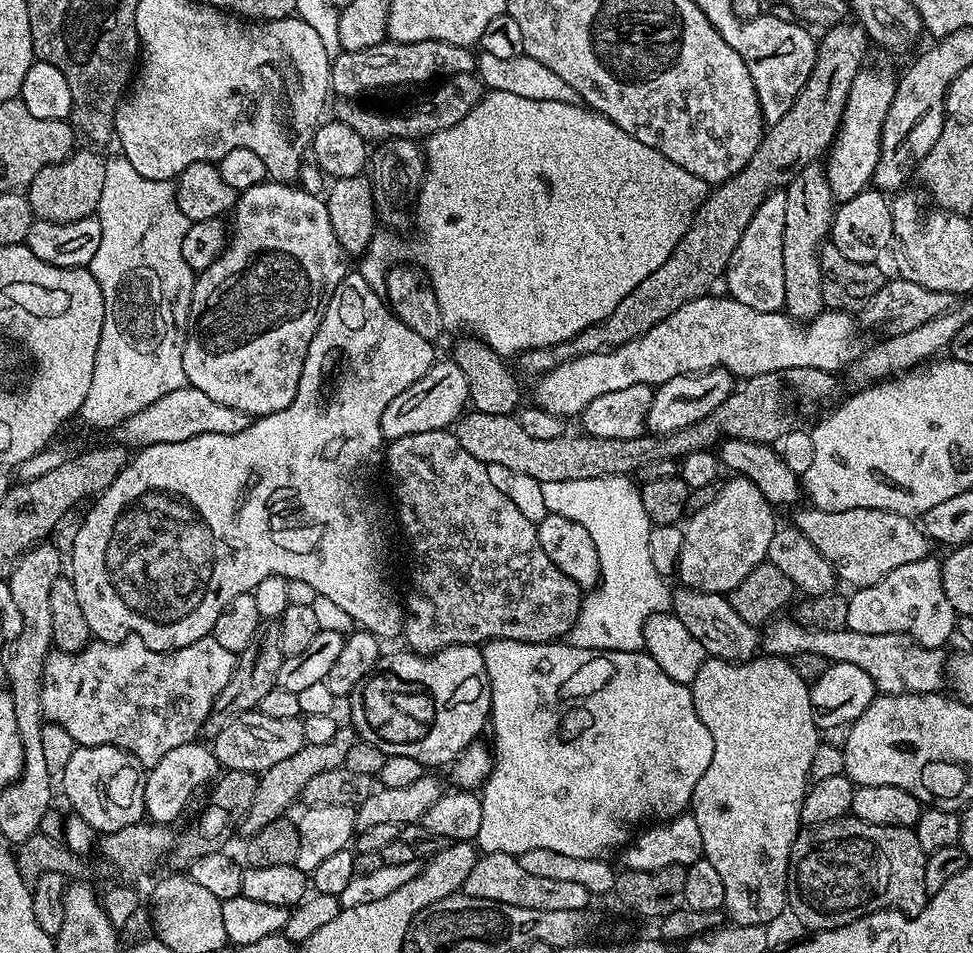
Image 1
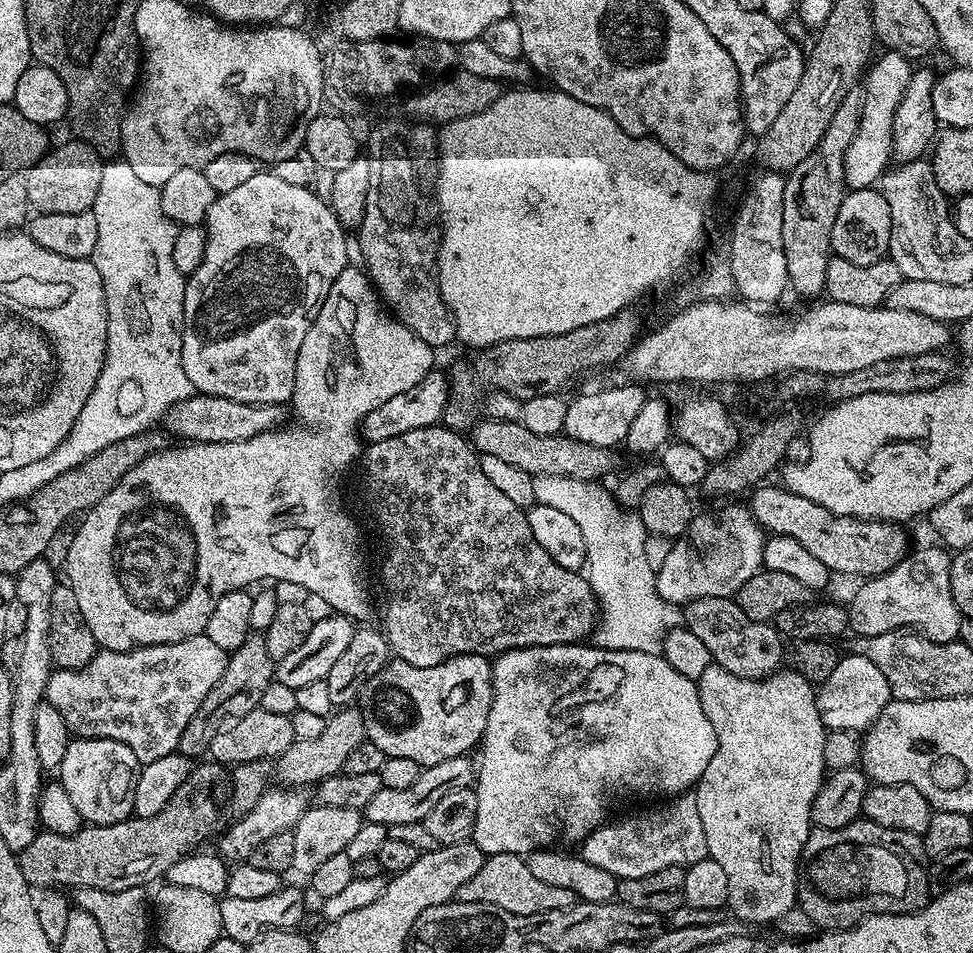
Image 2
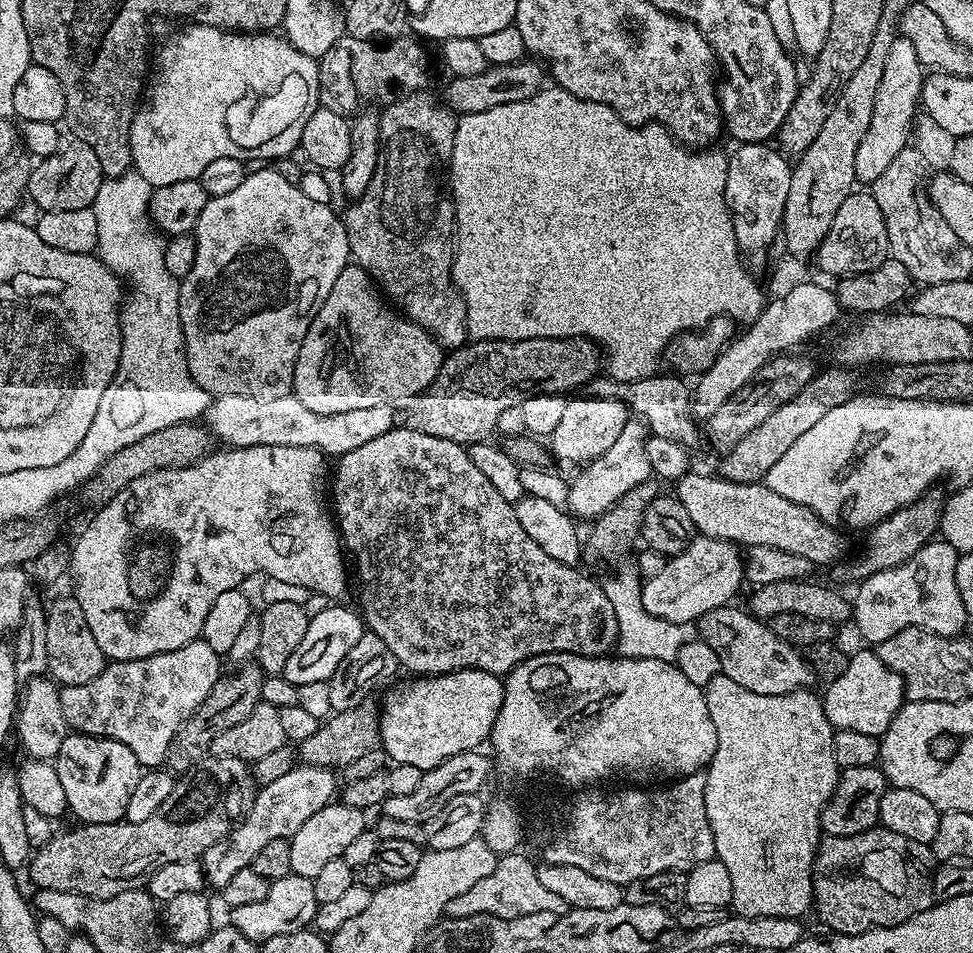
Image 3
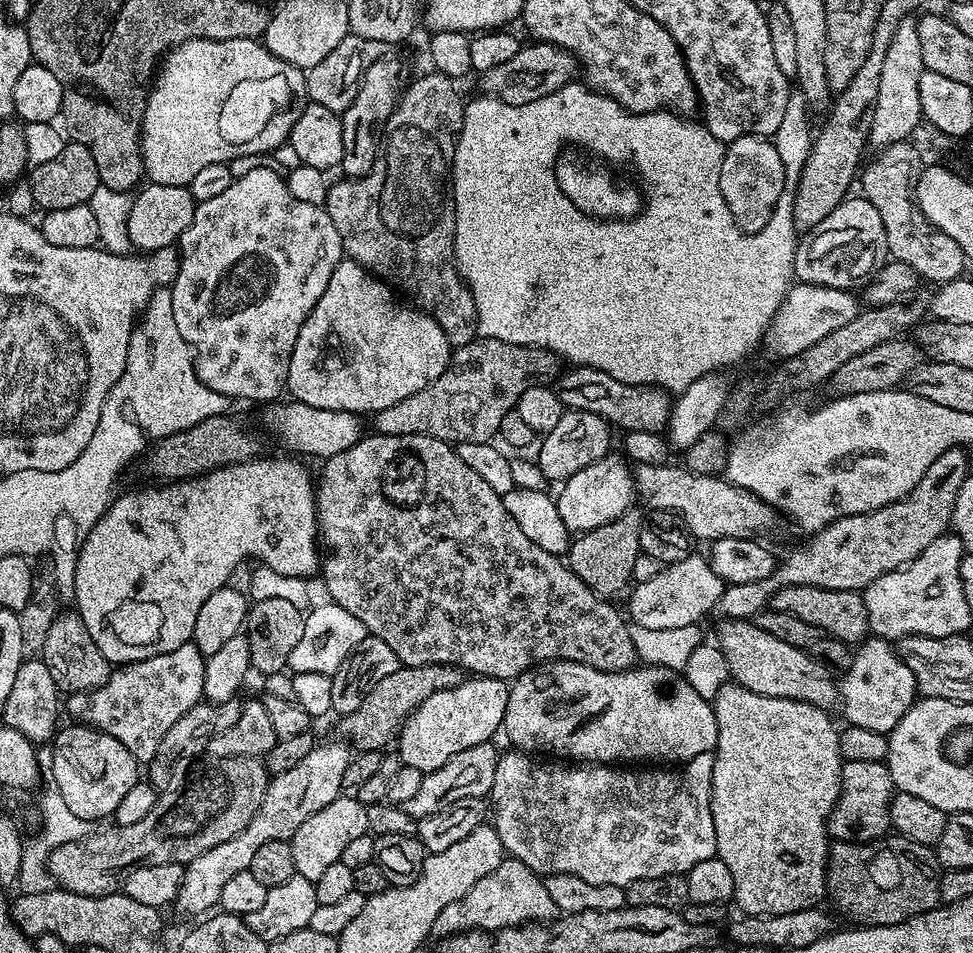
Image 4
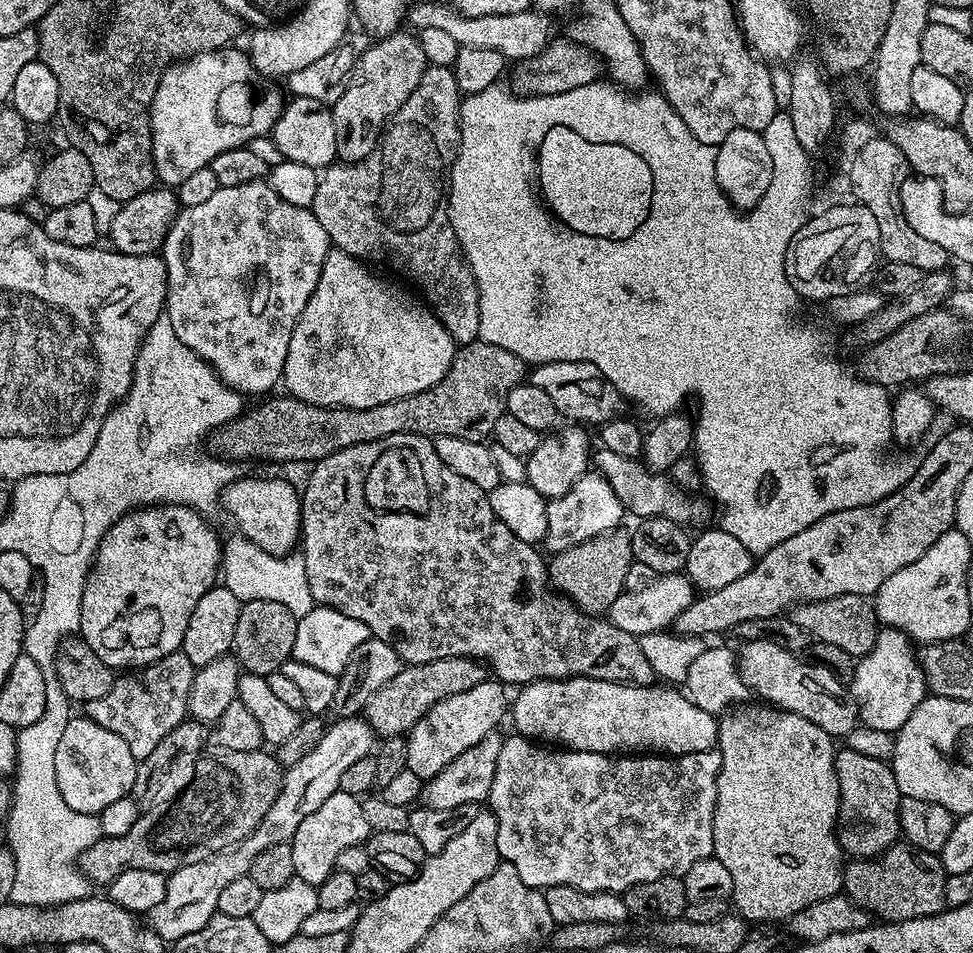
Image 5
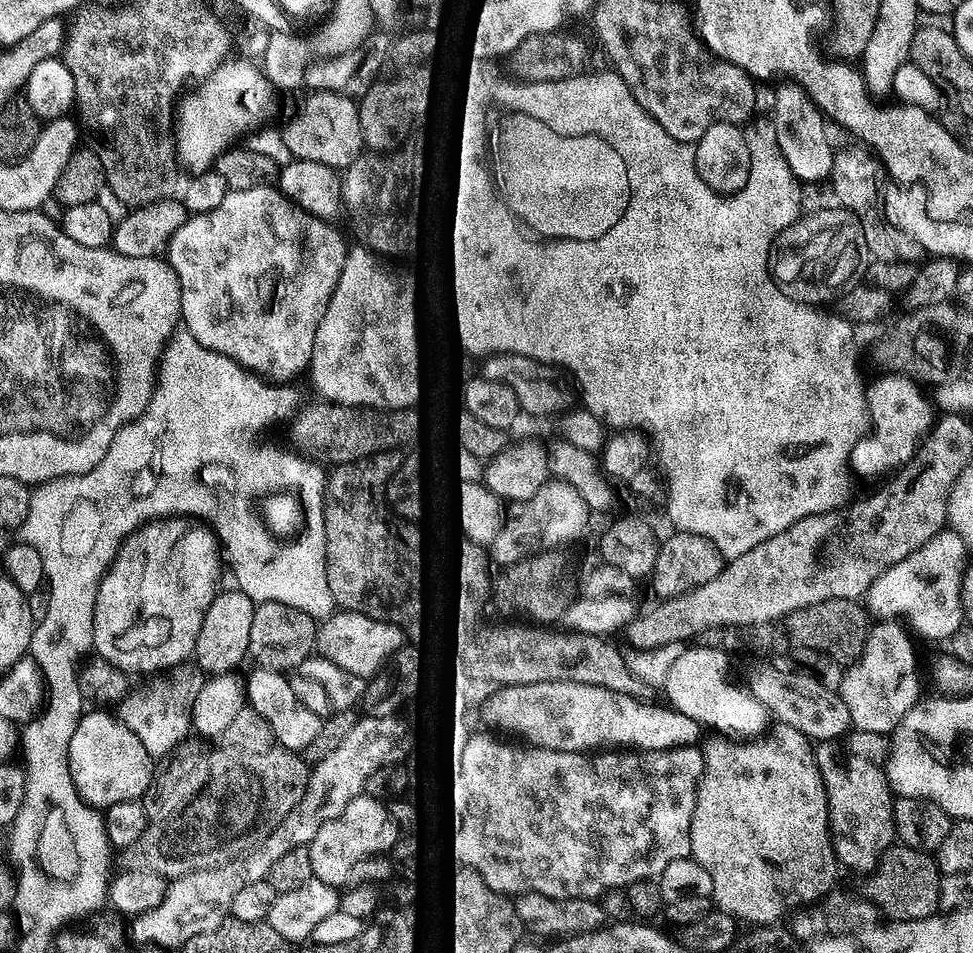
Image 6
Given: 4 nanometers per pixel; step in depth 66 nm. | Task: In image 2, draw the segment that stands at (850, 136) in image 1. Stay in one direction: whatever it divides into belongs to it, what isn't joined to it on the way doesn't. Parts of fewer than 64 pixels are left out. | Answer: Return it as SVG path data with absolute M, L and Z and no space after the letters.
M884 50L871 61L866 75L862 80L862 91L864 94L864 105L862 106L862 118L858 122L858 134L854 134L854 142L850 150L846 150L844 159L844 182L849 189L853 188L870 188L873 187L883 177L884 173L889 171L893 163L892 154L892 131L894 130L894 116L898 106L902 102L902 96L906 94L906 88L910 86L910 78L914 71L909 57L904 56L901 52Z

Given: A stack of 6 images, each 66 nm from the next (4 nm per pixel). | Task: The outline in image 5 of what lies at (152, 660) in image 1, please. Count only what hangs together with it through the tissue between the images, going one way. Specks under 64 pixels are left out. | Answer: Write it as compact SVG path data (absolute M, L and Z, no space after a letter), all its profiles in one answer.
M184 651L172 652L165 660L158 661L157 664L149 664L146 669L148 684L144 680L139 680L139 675L124 674L117 679L116 687L97 700L87 701L87 719L94 720L99 724L105 724L110 730L114 730L118 735L126 738L133 754L138 758L147 758L151 752L162 742L168 734L176 729L179 724L183 724L189 715L188 695L192 689L192 683L197 674L196 665L190 662L190 658Z

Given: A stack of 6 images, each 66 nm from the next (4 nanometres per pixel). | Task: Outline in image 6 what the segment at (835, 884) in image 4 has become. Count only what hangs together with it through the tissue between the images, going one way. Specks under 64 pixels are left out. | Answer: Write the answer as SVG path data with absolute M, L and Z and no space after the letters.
M894 846L883 857L877 870L867 877L866 892L892 920L921 920L937 915L940 907L941 875L935 855L920 852L917 848Z

